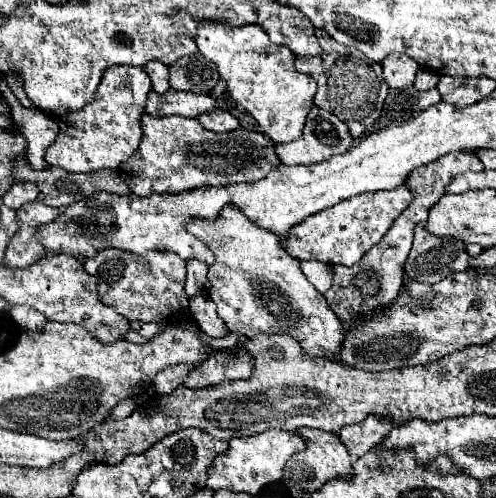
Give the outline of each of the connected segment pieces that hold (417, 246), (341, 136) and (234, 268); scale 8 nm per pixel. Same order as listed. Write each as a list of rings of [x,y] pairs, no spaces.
[[[424,226],[414,228],[414,244],[404,264],[406,276],[416,282],[436,284],[452,272],[468,268],[466,244],[456,238],[432,238]]]
[[[312,106],[310,112],[308,112],[308,118],[306,118],[306,126],[304,126],[304,132],[298,140],[294,142],[288,142],[288,144],[276,144],[276,154],[280,158],[282,164],[288,164],[288,166],[296,166],[296,164],[318,164],[334,154],[342,154],[346,150],[350,150],[352,146],[352,136],[348,132],[348,126],[342,124],[342,120],[338,120],[332,112],[328,110],[322,110],[318,106]]]
[[[226,204],[218,218],[188,218],[186,230],[200,238],[216,256],[216,264],[210,266],[208,280],[210,280],[210,298],[218,306],[218,316],[226,322],[226,326],[232,332],[246,334],[248,338],[264,332],[264,334],[290,334],[294,340],[300,342],[300,346],[306,350],[306,354],[314,358],[330,358],[338,360],[338,350],[344,340],[344,326],[338,320],[338,316],[330,310],[328,302],[324,302],[324,296],[316,292],[316,288],[308,282],[304,272],[300,270],[300,262],[290,258],[284,248],[280,246],[280,240],[258,226],[254,226],[240,210],[238,206]]]

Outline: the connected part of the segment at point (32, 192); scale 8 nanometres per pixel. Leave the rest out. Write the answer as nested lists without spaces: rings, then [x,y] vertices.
[[[24,182],[24,184],[12,184],[10,190],[4,194],[4,204],[8,208],[22,208],[26,202],[36,200],[38,196],[38,188],[32,182]]]

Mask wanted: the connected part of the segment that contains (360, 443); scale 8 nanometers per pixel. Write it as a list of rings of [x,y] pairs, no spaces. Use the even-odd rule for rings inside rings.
[[[368,414],[358,424],[342,426],[338,436],[346,444],[352,456],[364,456],[372,446],[382,442],[382,438],[390,432],[390,428],[392,428],[392,418]]]

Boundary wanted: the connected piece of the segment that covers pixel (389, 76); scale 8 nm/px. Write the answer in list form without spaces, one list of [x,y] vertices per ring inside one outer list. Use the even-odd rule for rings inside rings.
[[[390,54],[382,62],[384,68],[384,80],[388,82],[390,88],[408,88],[416,80],[416,72],[420,70],[418,62],[406,54]]]

